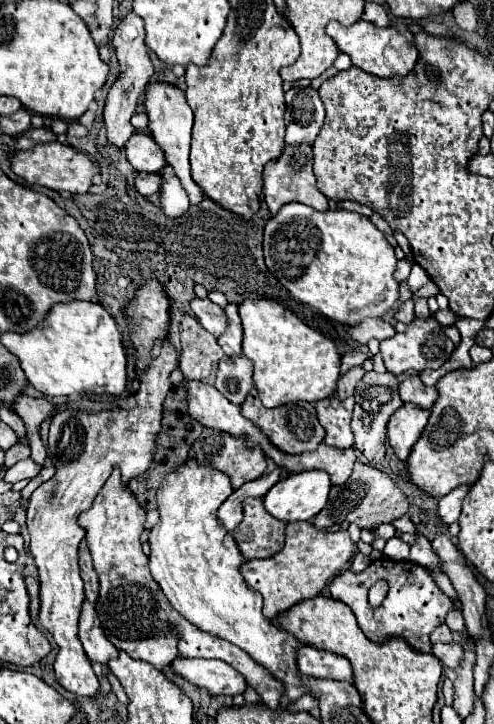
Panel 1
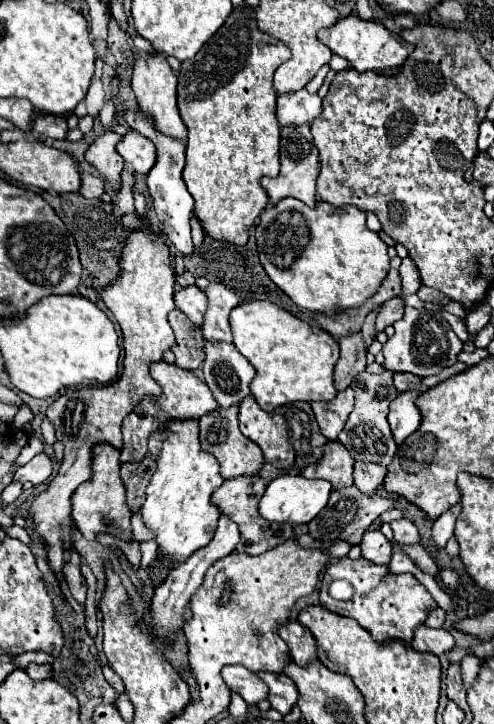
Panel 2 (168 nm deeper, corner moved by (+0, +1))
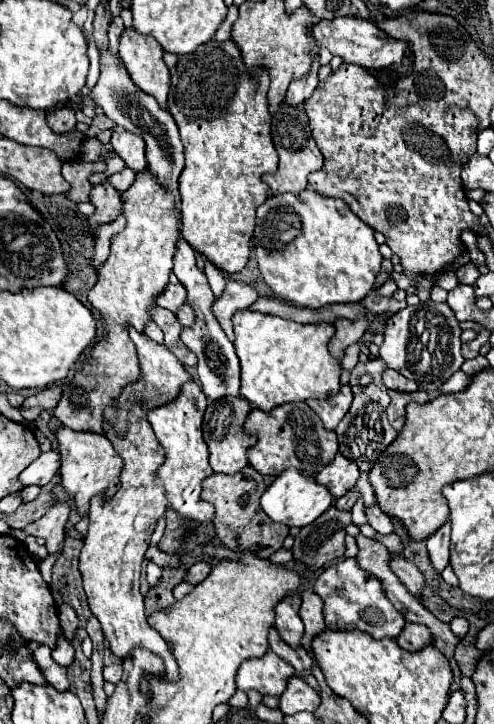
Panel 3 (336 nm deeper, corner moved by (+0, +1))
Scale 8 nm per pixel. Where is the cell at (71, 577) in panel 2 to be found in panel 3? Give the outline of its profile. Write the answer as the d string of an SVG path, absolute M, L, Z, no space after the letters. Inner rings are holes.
M53 502L49 508L47 508L47 514L25 526L23 530L11 530L9 534L13 538L19 538L21 542L25 542L25 538L31 534L31 536L37 536L37 538L43 538L45 540L45 548L47 552L61 552L63 550L63 528L65 528L65 522L69 518L69 504L67 502Z

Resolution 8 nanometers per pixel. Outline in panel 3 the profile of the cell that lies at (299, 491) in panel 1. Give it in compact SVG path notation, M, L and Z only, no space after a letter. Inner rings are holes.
M293 468L283 470L261 496L261 506L273 522L281 522L285 526L297 526L297 528L303 528L313 520L317 520L331 504L333 504L333 496L329 494L329 490L325 490L325 486L317 484L313 478L301 476Z

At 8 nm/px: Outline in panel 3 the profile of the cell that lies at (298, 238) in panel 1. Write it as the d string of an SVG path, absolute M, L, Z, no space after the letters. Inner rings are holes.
M305 190L299 196L295 194L269 196L257 208L253 246L261 276L265 278L267 286L285 302L291 302L301 308L321 308L335 302L341 304L361 302L373 290L375 276L379 274L383 262L371 226L361 222L361 218L357 218L343 200L321 196L315 190Z

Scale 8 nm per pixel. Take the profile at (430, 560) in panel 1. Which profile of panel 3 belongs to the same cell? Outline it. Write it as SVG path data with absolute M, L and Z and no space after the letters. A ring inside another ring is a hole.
M373 504L369 508L365 506L365 516L367 516L369 526L373 530L377 530L379 534L391 534L393 532L393 520L389 520L389 516L385 516L377 504Z

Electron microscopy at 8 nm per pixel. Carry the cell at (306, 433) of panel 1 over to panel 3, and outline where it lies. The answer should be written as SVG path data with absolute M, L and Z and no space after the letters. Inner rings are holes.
M289 402L275 406L269 412L253 408L245 430L257 436L257 444L247 450L249 466L263 476L279 476L285 468L293 466L303 476L317 476L337 454L337 436L327 430L317 414L305 402Z

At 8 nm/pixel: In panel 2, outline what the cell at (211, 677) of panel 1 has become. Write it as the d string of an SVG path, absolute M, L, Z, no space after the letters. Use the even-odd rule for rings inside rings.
M227 666L225 668L225 684L231 692L243 696L247 704L257 704L267 698L269 688L255 676L255 672L247 670L245 666Z

